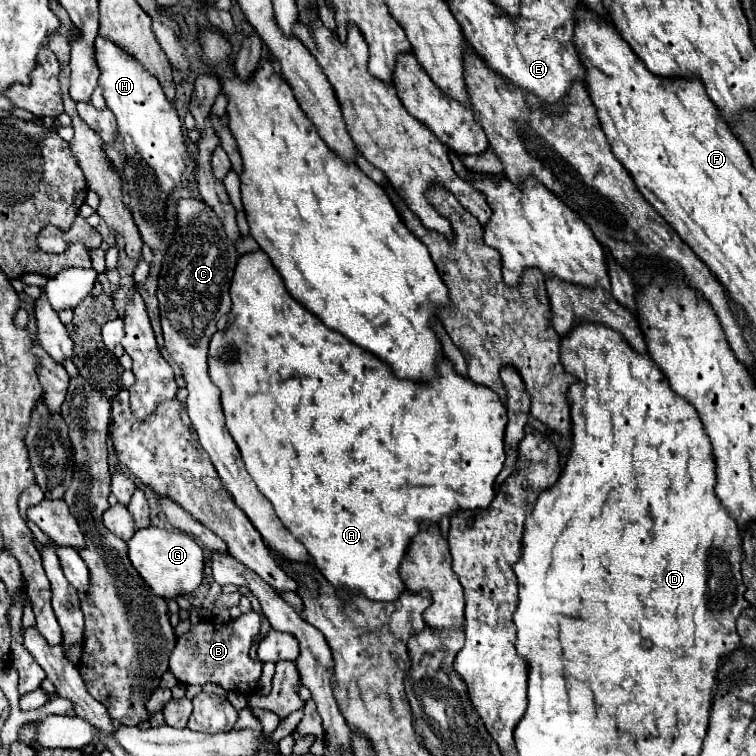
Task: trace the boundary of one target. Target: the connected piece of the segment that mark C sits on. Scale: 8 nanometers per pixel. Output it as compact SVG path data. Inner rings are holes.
M180 198L176 206L176 230L172 244L162 260L162 270L158 276L158 302L160 320L166 340L166 350L172 360L182 368L186 388L190 392L186 400L188 416L198 434L200 446L210 454L210 460L220 474L226 490L232 494L238 508L250 518L254 528L260 532L264 542L288 562L308 562L308 550L298 542L286 526L278 520L272 504L256 488L252 476L248 476L240 450L236 448L230 432L224 428L224 414L220 408L220 390L212 384L208 376L208 342L216 332L216 322L222 314L230 312L228 286L236 268L236 248L226 238L222 222L212 212L212 208L196 198Z

